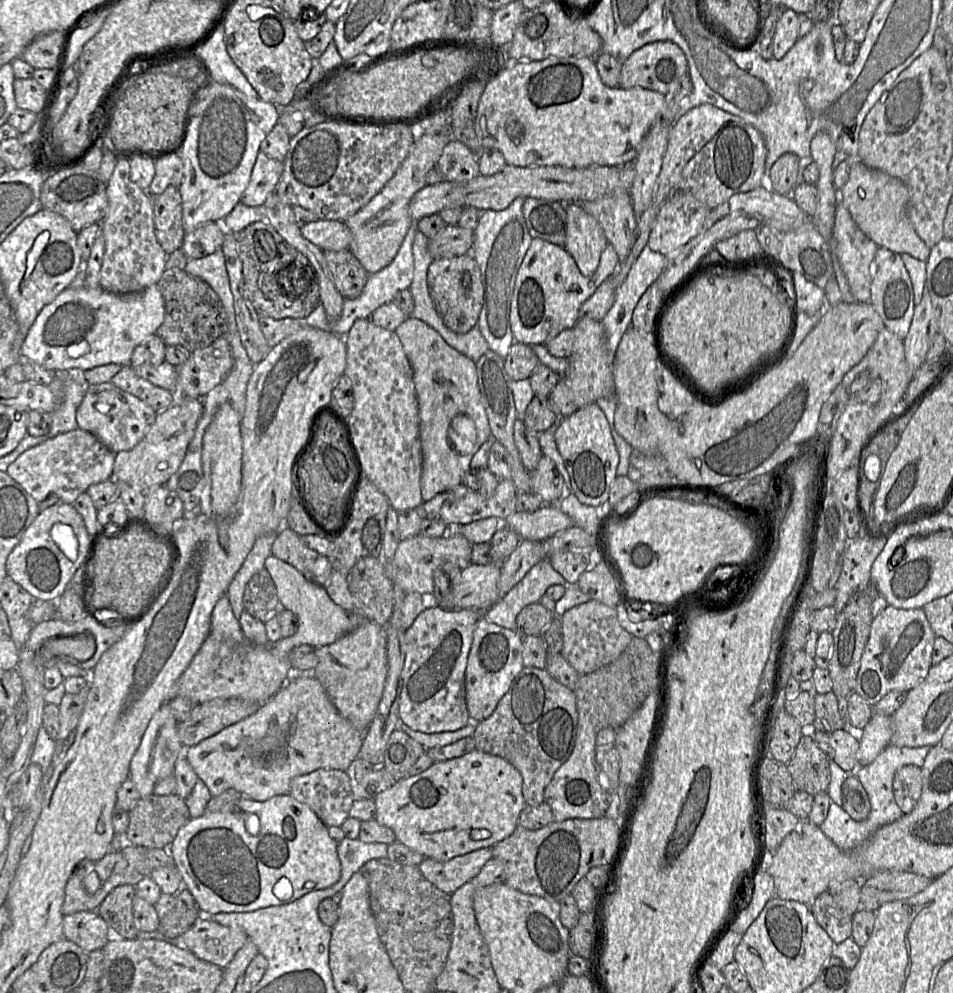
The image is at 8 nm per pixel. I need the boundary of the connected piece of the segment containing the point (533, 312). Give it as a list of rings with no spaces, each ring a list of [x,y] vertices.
[[[534,238],[517,272],[511,299],[509,320],[514,341],[528,345],[546,344],[565,329],[573,328],[579,320],[579,310],[596,289],[610,278],[618,267],[618,255],[611,244],[607,244],[601,254],[599,265],[591,276],[581,273],[573,257],[558,245]]]

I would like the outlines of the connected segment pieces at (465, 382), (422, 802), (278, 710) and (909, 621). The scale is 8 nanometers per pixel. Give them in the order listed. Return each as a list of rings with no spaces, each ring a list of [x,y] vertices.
[[[408,317],[394,332],[413,370],[423,458],[420,489],[424,503],[462,483],[465,472],[470,469],[473,455],[491,438],[491,429],[478,386],[475,362],[448,345],[437,331],[421,320]]]
[[[474,749],[461,757],[435,762],[426,771],[397,781],[392,787],[378,794],[374,799],[376,806],[375,820],[379,824],[393,830],[396,835],[396,840],[411,850],[418,852],[425,858],[431,858],[436,861],[445,862],[451,860],[454,857],[462,856],[480,848],[491,848],[498,842],[508,838],[515,831],[518,826],[520,813],[527,806],[522,794],[522,783],[523,778],[521,773],[510,762],[499,756]]]
[[[295,673],[252,715],[184,750],[211,797],[234,789],[255,801],[289,795],[294,778],[316,770],[346,771],[358,757],[366,732],[344,718],[312,673]]]
[[[888,605],[872,621],[854,691],[873,707],[890,691],[908,692],[916,687],[932,666],[935,638],[922,608],[900,609]]]

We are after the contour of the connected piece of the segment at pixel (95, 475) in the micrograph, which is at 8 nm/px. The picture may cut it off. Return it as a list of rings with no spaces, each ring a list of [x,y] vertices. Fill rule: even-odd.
[[[77,428],[29,448],[8,466],[6,472],[38,503],[48,494],[55,493],[60,501],[72,504],[90,485],[112,478],[114,461],[114,452],[91,433]]]

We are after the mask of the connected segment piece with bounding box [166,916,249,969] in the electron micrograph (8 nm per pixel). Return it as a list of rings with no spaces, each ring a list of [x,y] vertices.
[[[201,916],[194,925],[182,935],[166,941],[170,941],[179,947],[183,947],[200,960],[224,969],[248,940],[248,935],[241,928],[226,927],[211,920],[209,917]]]

